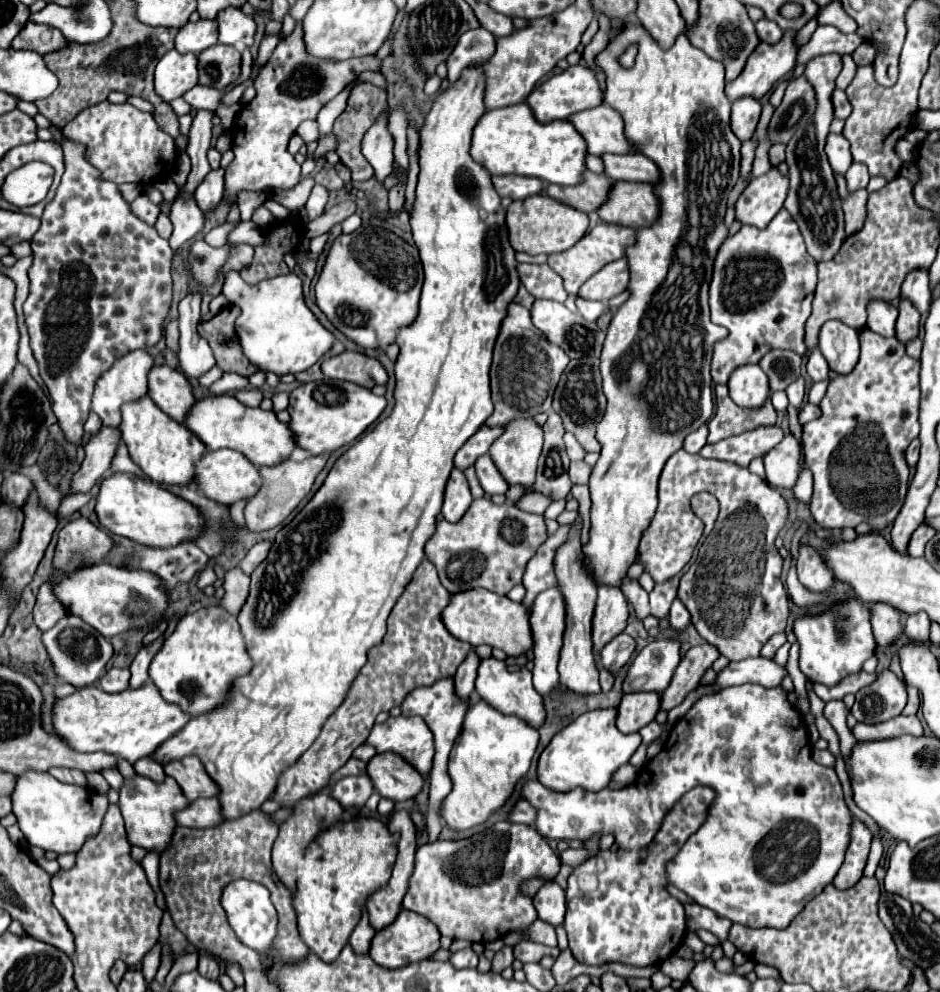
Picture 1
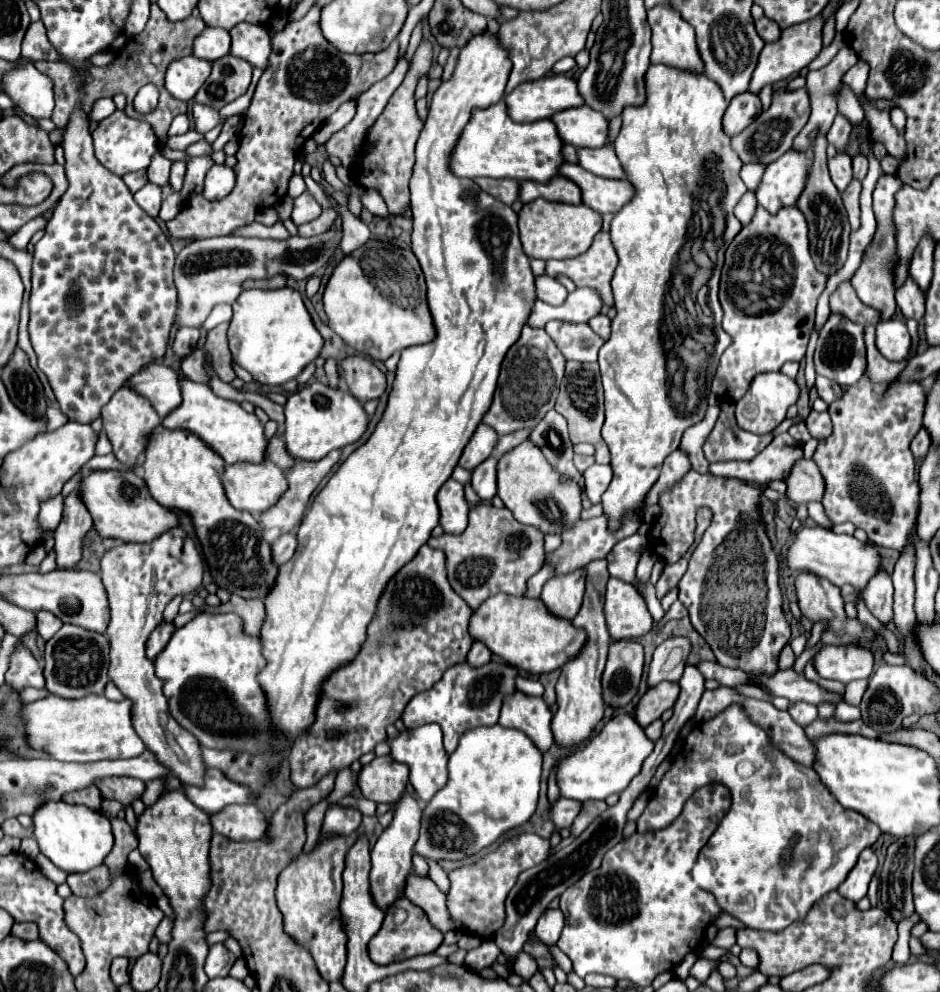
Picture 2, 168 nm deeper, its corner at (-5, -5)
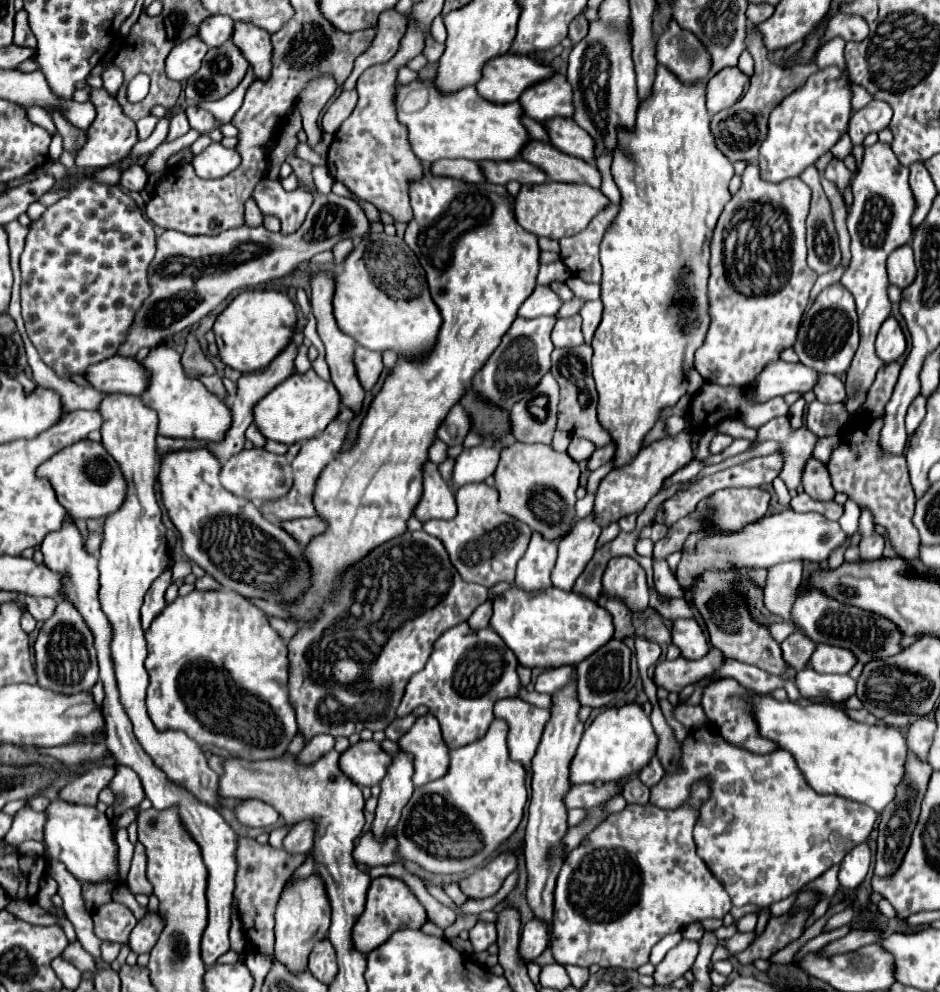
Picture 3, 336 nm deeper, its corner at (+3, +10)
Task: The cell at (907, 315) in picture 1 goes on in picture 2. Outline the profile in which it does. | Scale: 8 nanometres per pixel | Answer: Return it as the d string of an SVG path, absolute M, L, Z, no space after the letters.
M908 275L906 281L896 291L896 303L904 317L922 319L924 317L924 291L916 285L916 281Z

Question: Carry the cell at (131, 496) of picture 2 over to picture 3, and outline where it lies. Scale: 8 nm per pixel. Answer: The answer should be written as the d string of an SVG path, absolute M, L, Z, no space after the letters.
M80 440L62 452L54 454L50 460L46 460L38 472L38 476L48 478L52 488L56 490L58 502L74 516L74 518L106 518L120 504L124 504L124 474L120 472L120 464L108 456L104 446L100 442L92 440Z

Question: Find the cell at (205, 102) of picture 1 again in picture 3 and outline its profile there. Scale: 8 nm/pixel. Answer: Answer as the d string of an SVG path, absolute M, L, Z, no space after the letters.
M188 106L188 108L186 108L186 116L188 116L188 120L190 120L190 128L198 130L200 134L206 134L206 132L212 130L214 124L216 124L214 116L212 116L208 110L204 110L204 108Z

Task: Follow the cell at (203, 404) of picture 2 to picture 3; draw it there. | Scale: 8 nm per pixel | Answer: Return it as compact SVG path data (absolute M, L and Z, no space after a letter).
M160 344L150 350L142 364L150 372L150 386L142 394L142 400L158 414L158 434L168 438L200 440L202 444L224 440L224 432L228 432L228 424L232 424L232 408L226 400L212 394L200 380L188 378L182 368L180 354L174 348Z

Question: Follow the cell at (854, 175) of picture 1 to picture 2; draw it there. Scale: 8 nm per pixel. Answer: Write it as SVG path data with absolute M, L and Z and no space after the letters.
M856 155L852 159L852 167L854 167L854 179L862 181L866 177L866 171L868 171L868 159L864 155Z

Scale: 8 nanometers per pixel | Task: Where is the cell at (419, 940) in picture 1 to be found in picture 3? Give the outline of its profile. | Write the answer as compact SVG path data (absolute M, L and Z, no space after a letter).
M382 876L372 880L368 896L366 896L366 910L362 912L362 916L356 922L356 928L352 930L352 940L354 940L354 948L362 954L368 954L372 950L376 950L380 944L384 944L396 930L420 930L426 924L426 910L420 904L420 900L410 892L410 888L398 880L398 878L390 878L390 876Z

